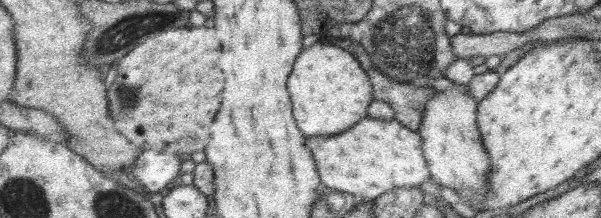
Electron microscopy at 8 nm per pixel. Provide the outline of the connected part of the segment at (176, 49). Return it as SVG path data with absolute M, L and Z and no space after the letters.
M192 25L163 30L123 58L117 84L113 84L109 90L111 116L115 116L115 122L120 129L123 128L123 134L129 140L135 140L135 144L139 144L141 149L145 148L144 151L154 149L157 152L190 155L206 151L207 138L211 138L211 126L217 118L215 114L221 110L223 104L223 98L217 96L225 90L227 80L227 74L219 68L219 58L223 56L223 42L217 38L217 32L219 29L216 27Z

